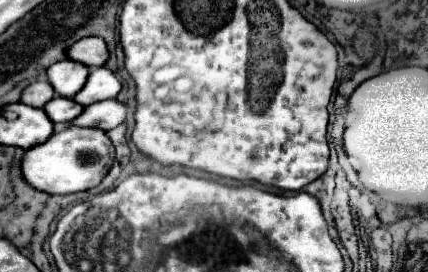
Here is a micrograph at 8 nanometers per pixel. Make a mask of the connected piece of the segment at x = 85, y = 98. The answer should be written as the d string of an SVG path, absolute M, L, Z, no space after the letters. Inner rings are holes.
M93 68L83 90L79 94L73 96L73 100L81 106L89 106L93 102L101 102L101 100L111 100L119 94L121 90L121 82L115 78L115 74L107 68ZM91 98L101 98L101 100L91 100Z

